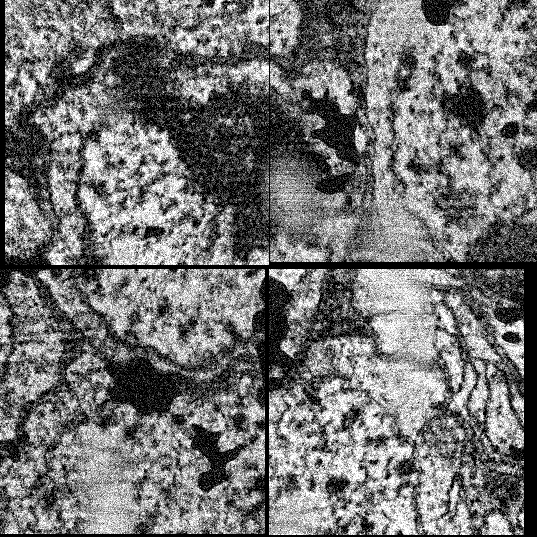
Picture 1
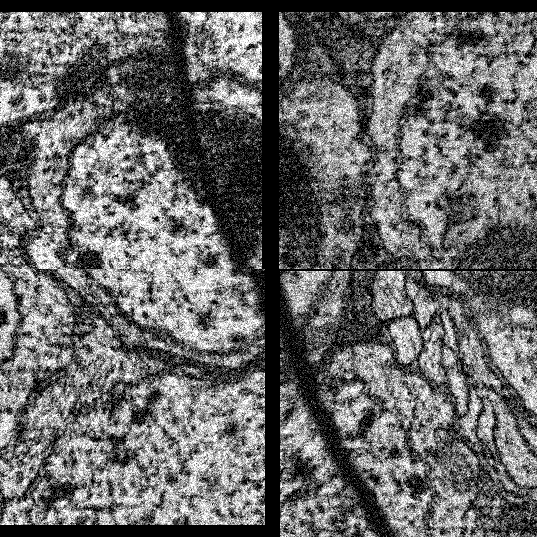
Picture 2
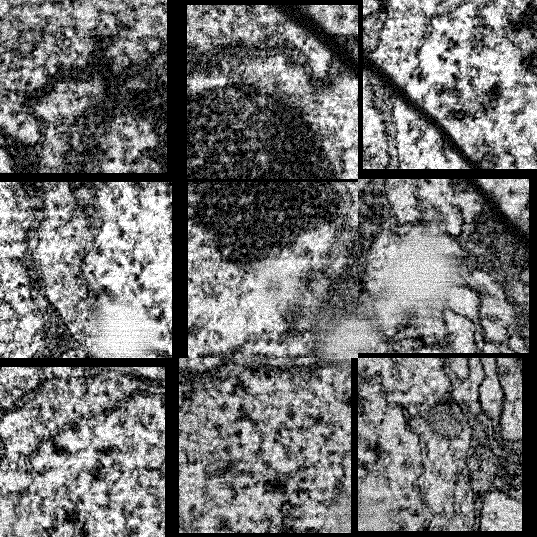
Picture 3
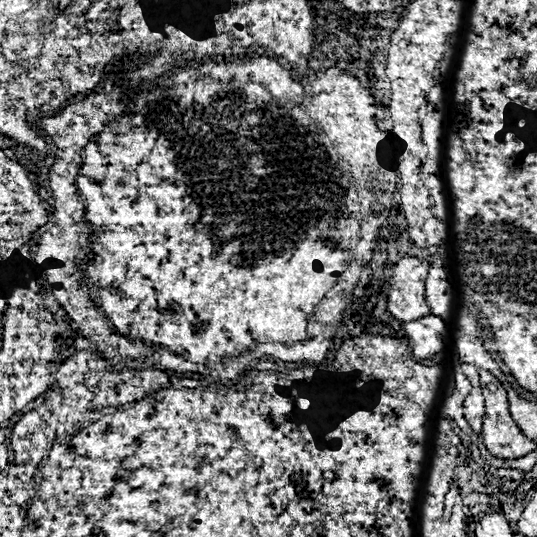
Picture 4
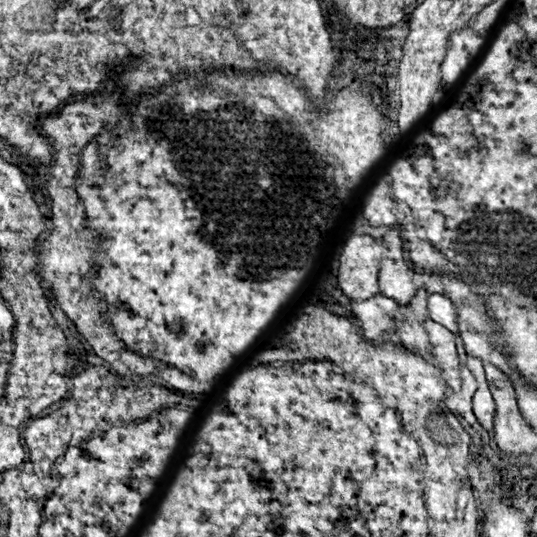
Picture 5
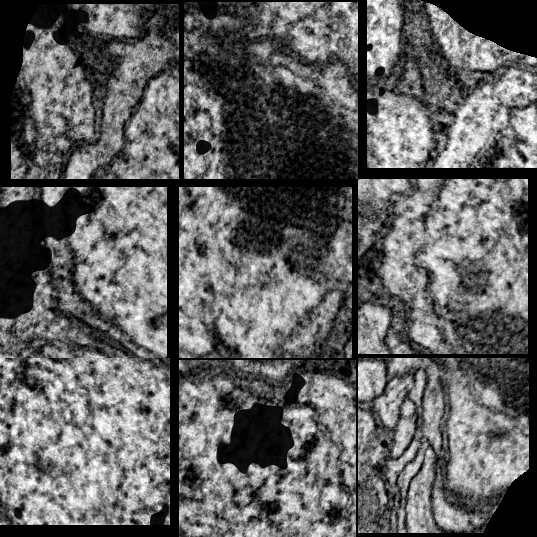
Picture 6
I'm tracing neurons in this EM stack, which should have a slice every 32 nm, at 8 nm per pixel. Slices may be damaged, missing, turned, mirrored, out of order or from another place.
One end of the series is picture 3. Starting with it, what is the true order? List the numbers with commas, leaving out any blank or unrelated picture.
3, 5, 4, 1, 2, 6

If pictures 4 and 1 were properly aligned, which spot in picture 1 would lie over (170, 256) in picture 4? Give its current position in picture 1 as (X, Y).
(172, 251)

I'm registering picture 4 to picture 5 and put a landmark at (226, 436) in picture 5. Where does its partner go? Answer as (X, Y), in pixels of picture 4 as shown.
(273, 449)

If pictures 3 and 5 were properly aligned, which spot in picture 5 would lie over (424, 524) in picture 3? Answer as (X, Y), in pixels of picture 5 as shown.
(426, 529)

